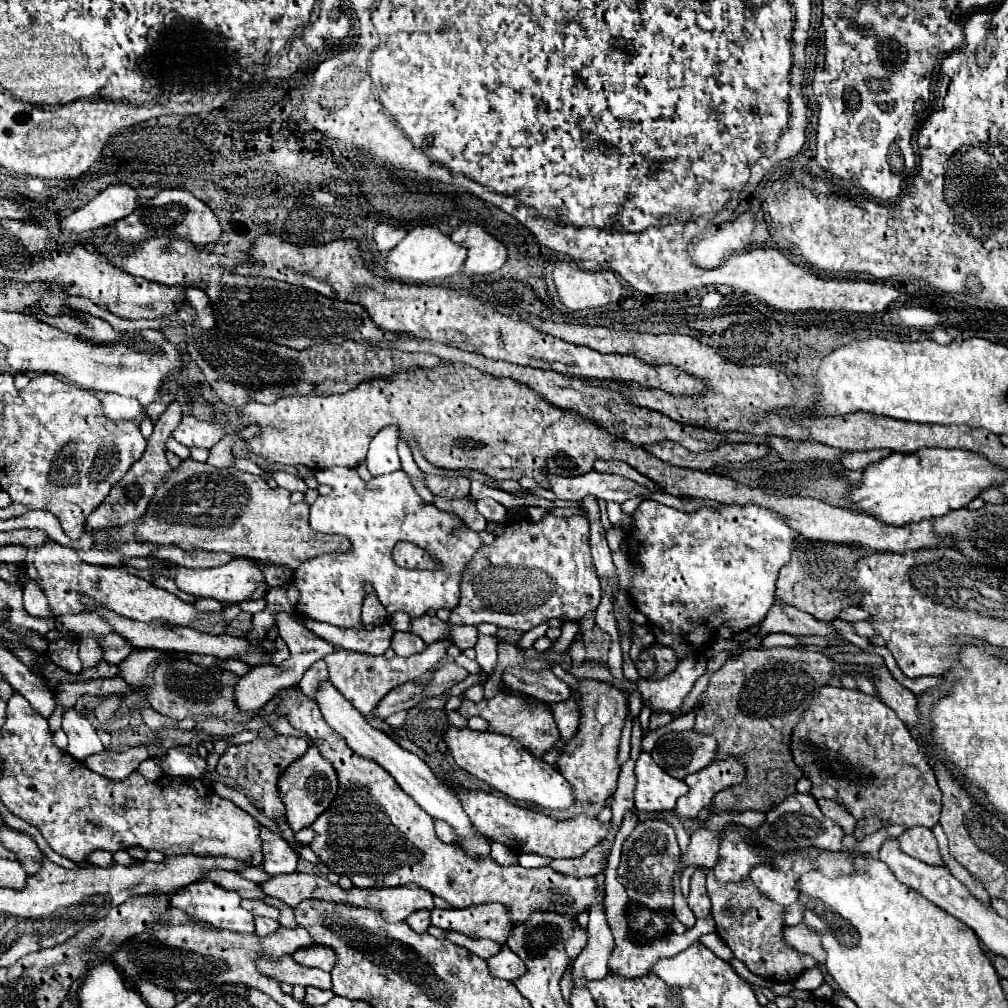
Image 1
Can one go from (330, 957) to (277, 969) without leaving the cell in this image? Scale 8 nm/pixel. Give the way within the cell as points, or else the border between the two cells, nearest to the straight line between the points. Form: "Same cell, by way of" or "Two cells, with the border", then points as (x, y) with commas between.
Two cells, with the border (292, 955), (298, 964), (303, 964), (310, 968), (319, 968), (329, 973)

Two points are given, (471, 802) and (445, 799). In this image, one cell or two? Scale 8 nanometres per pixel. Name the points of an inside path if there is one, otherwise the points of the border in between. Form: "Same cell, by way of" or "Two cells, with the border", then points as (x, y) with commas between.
Two cells, with the border (439, 777), (444, 786), (450, 787), (450, 790), (453, 790), (457, 797), (461, 799), (462, 808), (473, 822), (475, 829), (491, 841)

